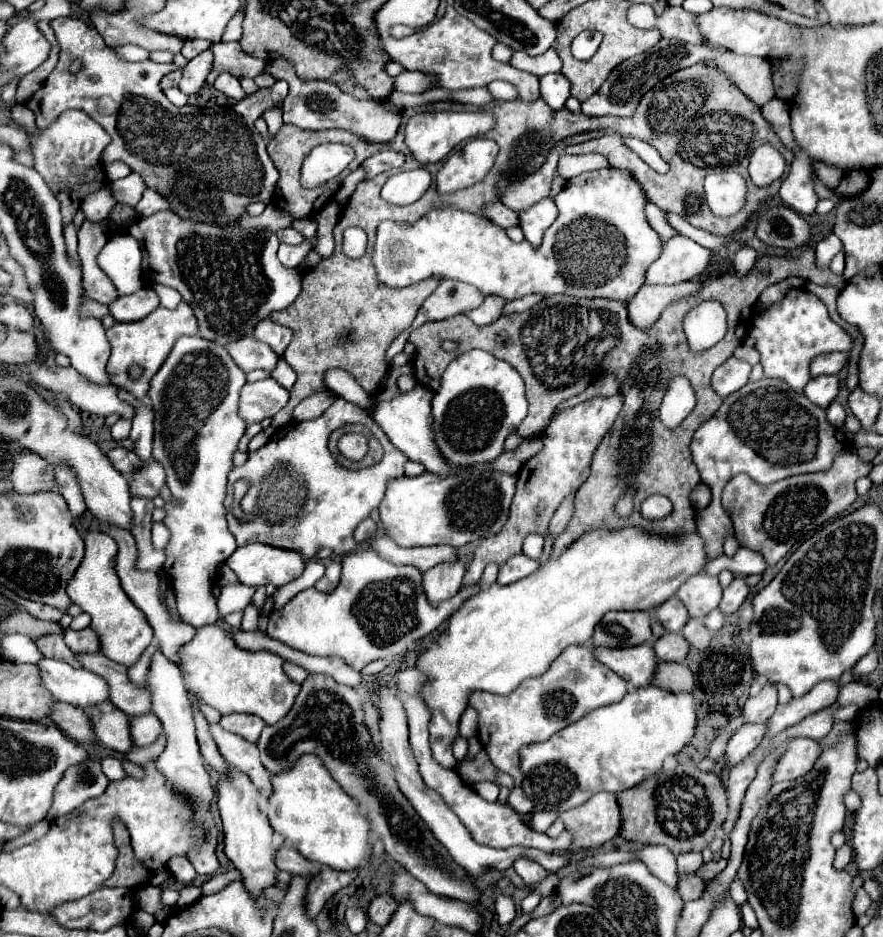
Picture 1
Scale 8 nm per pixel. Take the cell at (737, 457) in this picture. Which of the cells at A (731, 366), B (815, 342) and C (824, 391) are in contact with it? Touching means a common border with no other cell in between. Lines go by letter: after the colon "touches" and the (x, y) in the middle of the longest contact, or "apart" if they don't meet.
A: touches (736, 391)
B: touches (784, 382)
C: touches (812, 401)

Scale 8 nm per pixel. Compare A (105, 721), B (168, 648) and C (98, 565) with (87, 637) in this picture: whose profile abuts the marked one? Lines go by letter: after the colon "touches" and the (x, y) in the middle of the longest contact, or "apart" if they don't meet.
A: apart
B: apart
C: touches (98, 637)

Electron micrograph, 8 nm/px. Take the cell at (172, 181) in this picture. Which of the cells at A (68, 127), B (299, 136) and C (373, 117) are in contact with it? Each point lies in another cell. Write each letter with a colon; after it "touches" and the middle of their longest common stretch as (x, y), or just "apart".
A: touches (94, 120)
B: touches (275, 167)
C: touches (288, 89)

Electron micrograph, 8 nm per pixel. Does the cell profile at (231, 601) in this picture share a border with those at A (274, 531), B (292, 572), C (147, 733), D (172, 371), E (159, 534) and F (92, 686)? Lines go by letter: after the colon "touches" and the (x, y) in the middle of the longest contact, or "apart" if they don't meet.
A: apart
B: touches (247, 584)
C: apart
D: touches (218, 608)
E: apart
F: apart

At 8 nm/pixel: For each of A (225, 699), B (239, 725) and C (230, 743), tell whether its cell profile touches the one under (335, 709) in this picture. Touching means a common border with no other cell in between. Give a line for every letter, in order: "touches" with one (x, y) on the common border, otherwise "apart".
A: touches (289, 710)
B: touches (260, 733)
C: touches (260, 759)

